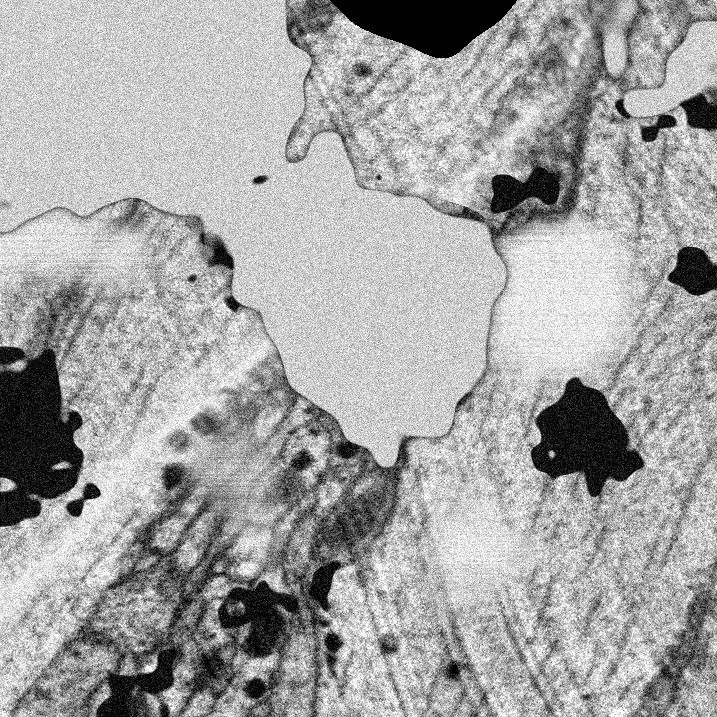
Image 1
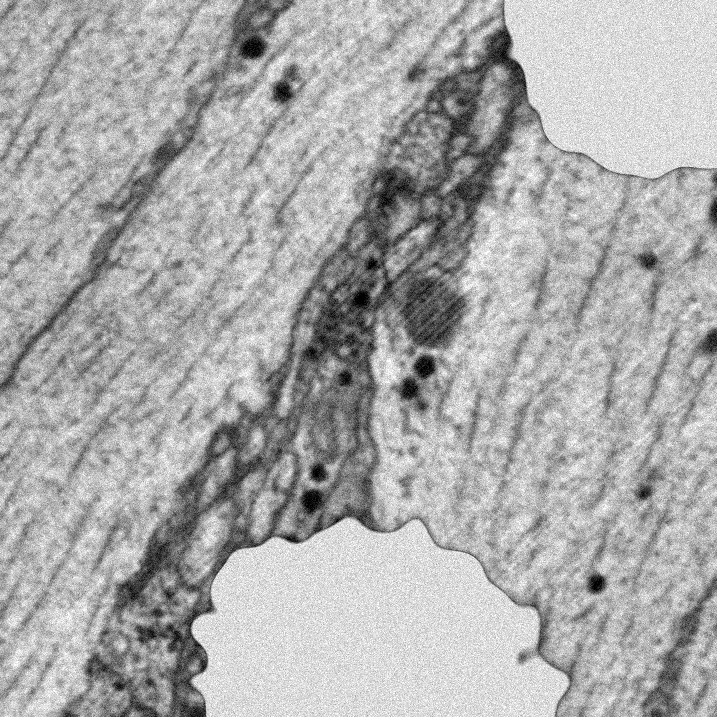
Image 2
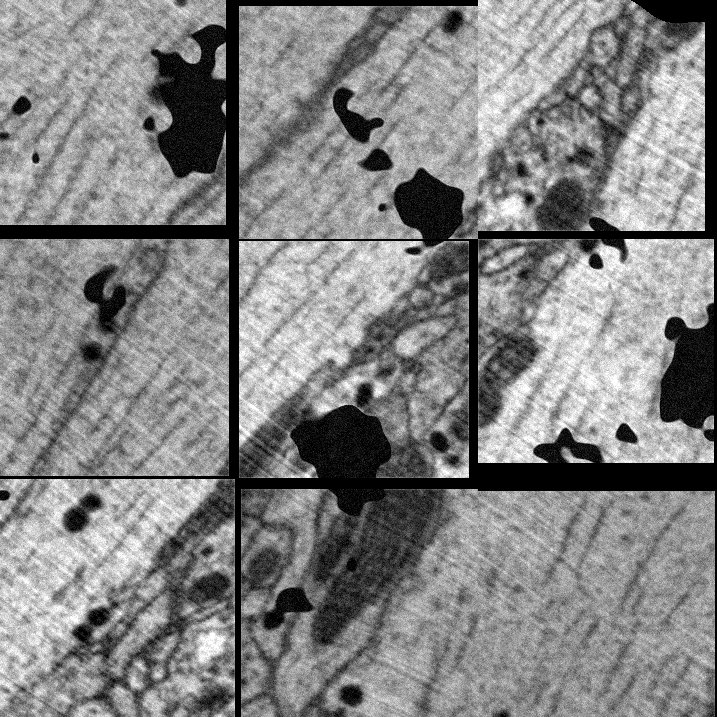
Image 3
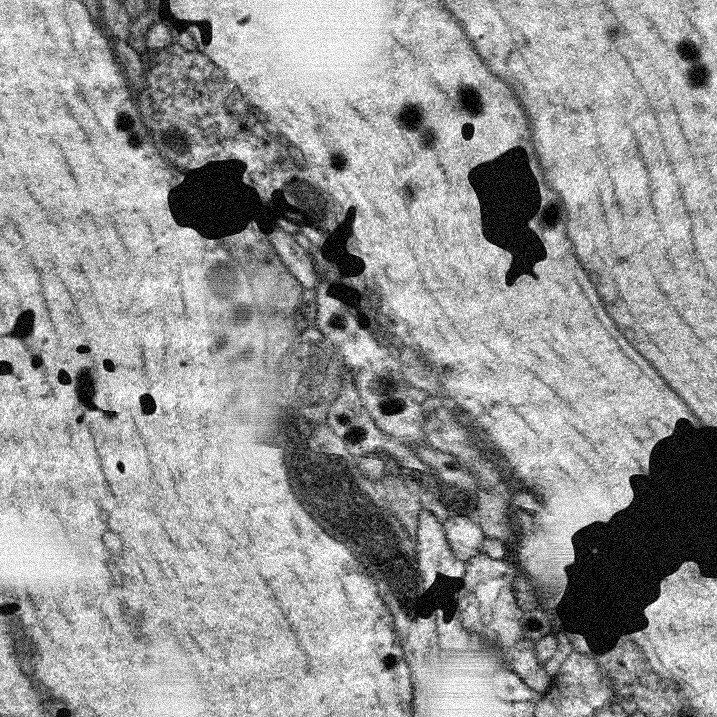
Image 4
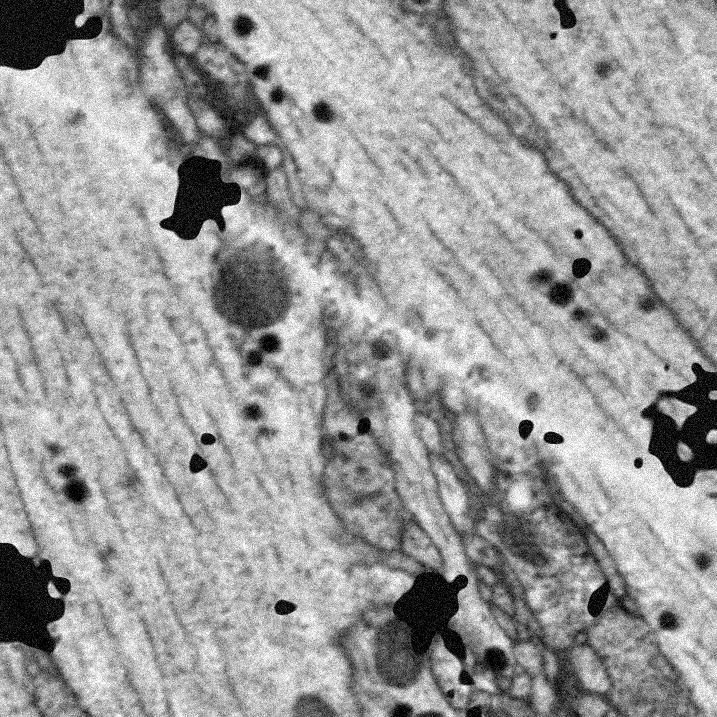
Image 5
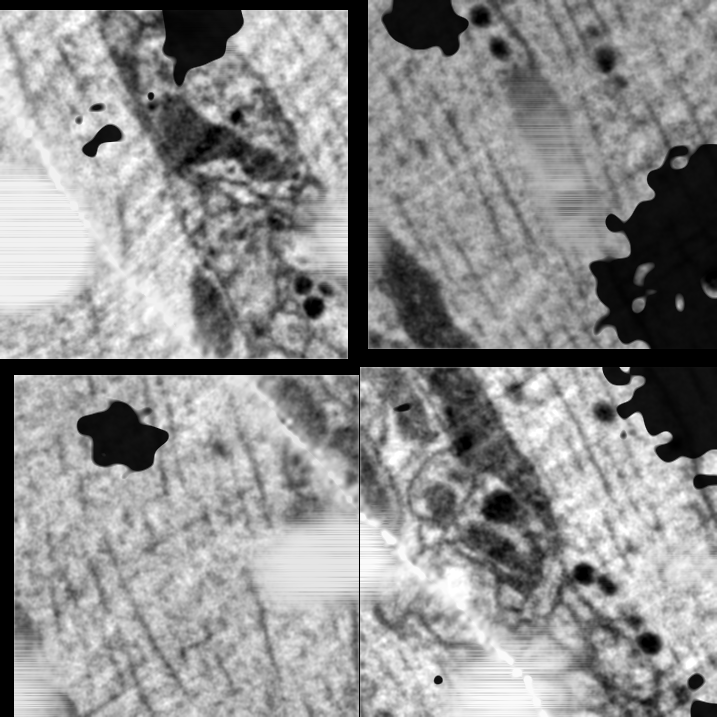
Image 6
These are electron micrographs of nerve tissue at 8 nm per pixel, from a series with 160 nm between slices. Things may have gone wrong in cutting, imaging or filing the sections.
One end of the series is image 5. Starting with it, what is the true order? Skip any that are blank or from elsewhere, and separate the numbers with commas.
5, 2, 1, 4, 3, 6

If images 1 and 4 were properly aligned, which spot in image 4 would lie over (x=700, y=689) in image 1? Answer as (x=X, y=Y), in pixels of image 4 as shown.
(x=21, y=705)

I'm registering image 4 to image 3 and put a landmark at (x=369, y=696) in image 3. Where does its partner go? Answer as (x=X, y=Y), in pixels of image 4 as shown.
(x=368, y=649)

